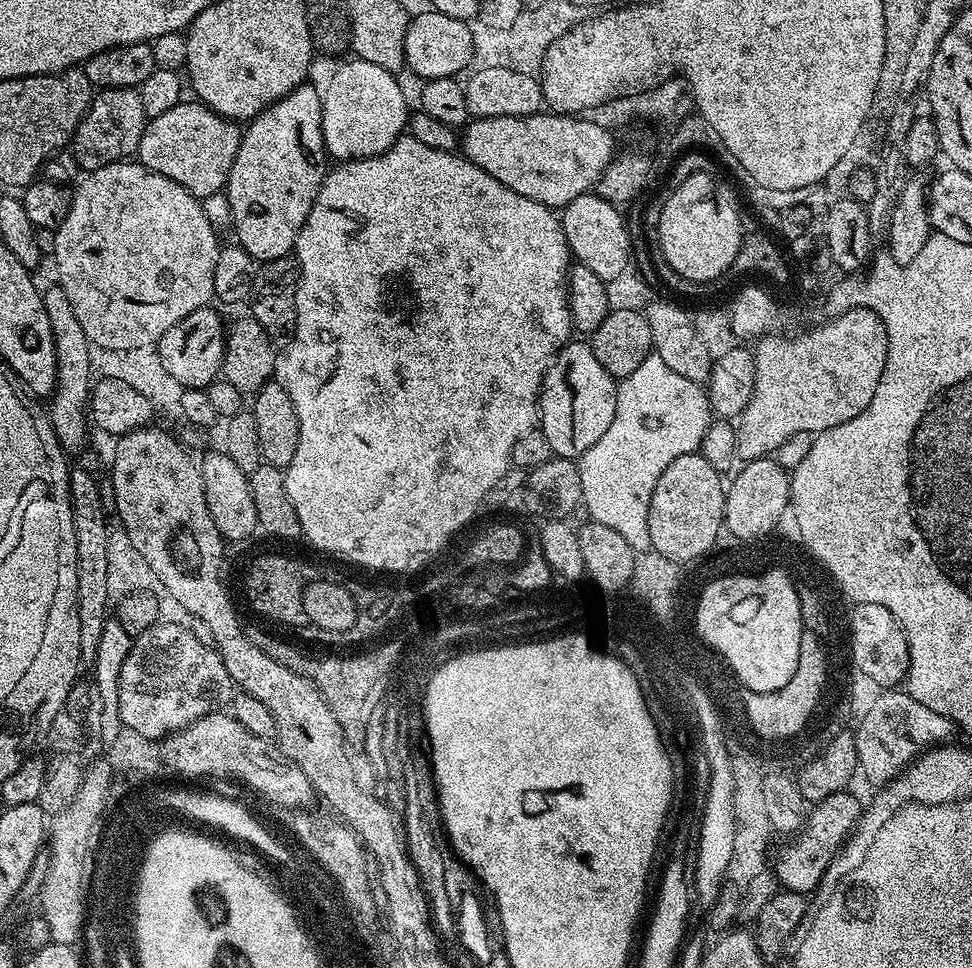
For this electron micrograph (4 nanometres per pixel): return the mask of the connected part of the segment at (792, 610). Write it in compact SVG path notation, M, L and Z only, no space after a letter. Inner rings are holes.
M759 571L755 577L711 584L702 594L700 628L702 636L718 649L726 662L734 666L734 671L740 672L740 676L748 680L750 688L763 688L765 692L778 690L790 682L798 666L798 646L802 642L803 632L802 610L799 608L798 594L788 581L782 580L782 574Z

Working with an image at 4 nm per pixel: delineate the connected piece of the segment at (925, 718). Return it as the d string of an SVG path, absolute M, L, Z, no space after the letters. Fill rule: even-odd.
M884 690L870 706L859 734L857 765L859 771L875 786L883 786L899 776L922 752L953 739L954 725L948 716L922 706L907 690Z

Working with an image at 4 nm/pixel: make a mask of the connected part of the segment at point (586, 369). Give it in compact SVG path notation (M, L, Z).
M573 339L564 345L548 366L544 374L544 385L540 387L540 419L538 421L539 431L543 432L546 442L550 442L553 453L560 458L579 458L584 455L602 434L614 422L614 410L616 409L616 390L618 387L617 377L610 375L606 366L594 358L594 350L591 343Z

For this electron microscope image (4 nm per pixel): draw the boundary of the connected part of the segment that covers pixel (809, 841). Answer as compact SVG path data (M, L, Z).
M841 790L830 793L828 802L821 804L816 809L811 823L808 825L808 832L800 838L797 847L791 850L784 850L779 853L780 861L774 865L776 879L780 881L783 889L789 892L811 893L811 888L816 888L820 884L820 879L827 870L827 860L840 848L840 843L849 835L853 835L857 822L860 821L862 811L862 800L849 790Z

